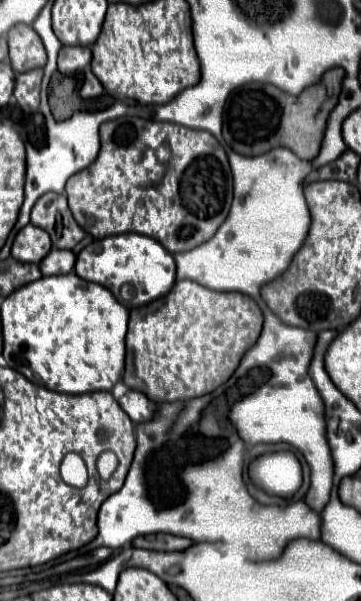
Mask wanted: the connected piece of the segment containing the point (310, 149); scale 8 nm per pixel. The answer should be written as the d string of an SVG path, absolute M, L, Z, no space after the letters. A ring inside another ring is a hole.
M330 68L322 74L320 82L308 86L302 92L302 96L294 98L284 94L272 84L244 84L232 90L224 106L224 128L222 128L224 140L230 144L234 152L244 156L258 156L272 148L286 146L298 158L312 160L320 150L326 118L334 108L334 104L338 102L342 78L344 78L342 68ZM300 126L308 126L308 130L302 130Z

